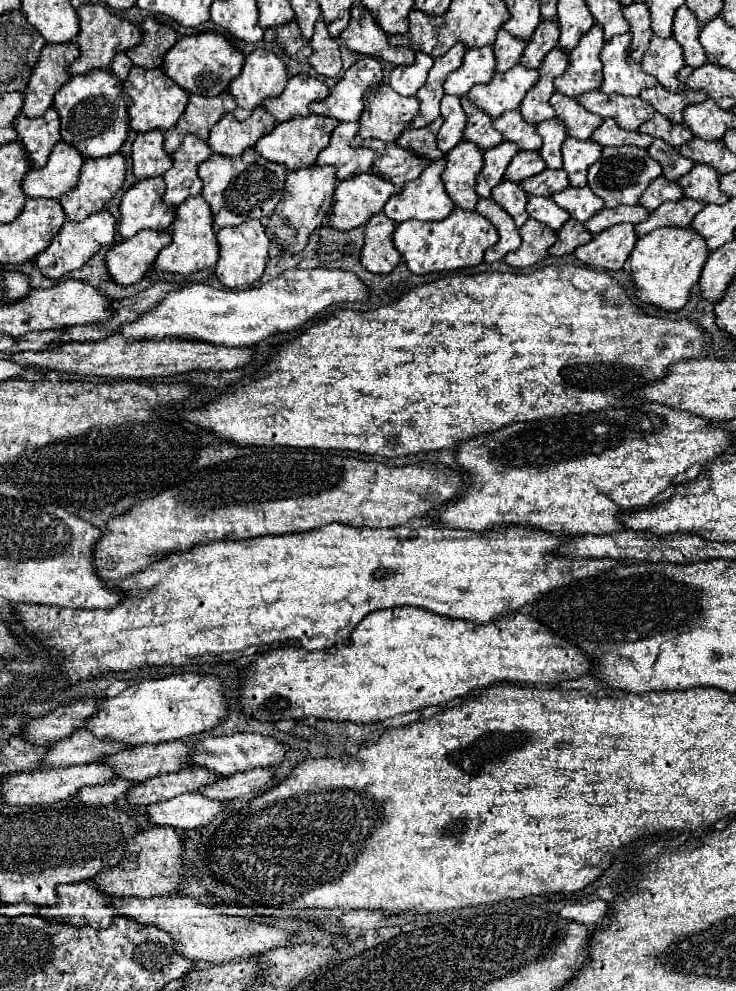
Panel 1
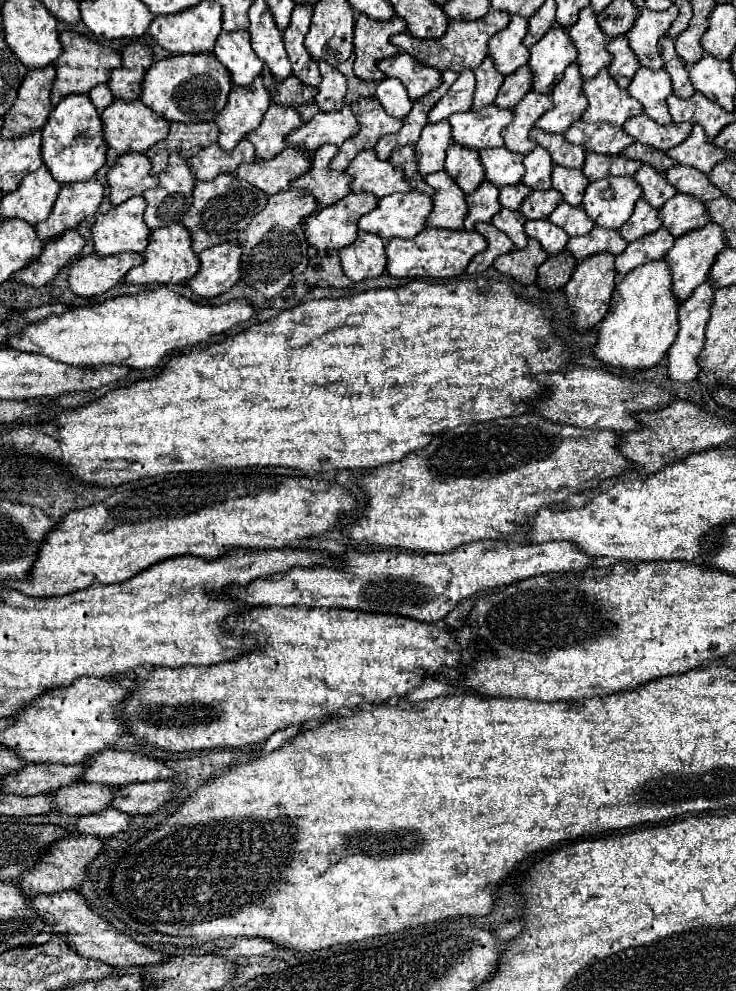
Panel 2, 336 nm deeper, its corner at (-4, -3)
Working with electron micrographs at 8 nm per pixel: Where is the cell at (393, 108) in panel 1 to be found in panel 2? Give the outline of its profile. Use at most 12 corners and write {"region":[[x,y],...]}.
{"region":[[374,96],[352,104],[360,132],[332,158],[332,170],[346,170],[360,152],[374,148],[384,134],[398,132]]}

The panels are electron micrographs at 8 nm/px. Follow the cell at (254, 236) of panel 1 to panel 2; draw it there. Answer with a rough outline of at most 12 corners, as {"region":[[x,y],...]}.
{"region":[[238,242],[200,252],[194,294],[214,298],[240,280]]}

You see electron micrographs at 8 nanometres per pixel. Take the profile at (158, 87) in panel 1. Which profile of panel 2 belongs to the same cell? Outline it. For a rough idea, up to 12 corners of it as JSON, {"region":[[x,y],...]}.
{"region":[[116,98],[104,136],[118,154],[146,152],[170,124],[140,98]]}

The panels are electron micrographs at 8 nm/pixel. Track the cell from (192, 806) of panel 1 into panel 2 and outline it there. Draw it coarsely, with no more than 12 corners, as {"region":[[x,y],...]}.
{"region":[[116,808],[80,816],[76,830],[110,838],[128,832],[134,816]]}

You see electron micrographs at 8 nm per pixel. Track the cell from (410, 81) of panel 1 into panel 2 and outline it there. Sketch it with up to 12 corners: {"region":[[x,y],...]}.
{"region":[[384,78],[376,98],[384,110],[404,118],[412,108],[408,90]]}

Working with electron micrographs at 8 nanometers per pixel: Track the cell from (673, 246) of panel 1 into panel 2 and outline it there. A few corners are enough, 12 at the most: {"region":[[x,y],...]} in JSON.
{"region":[[666,260],[620,280],[598,360],[656,366],[678,336]]}

